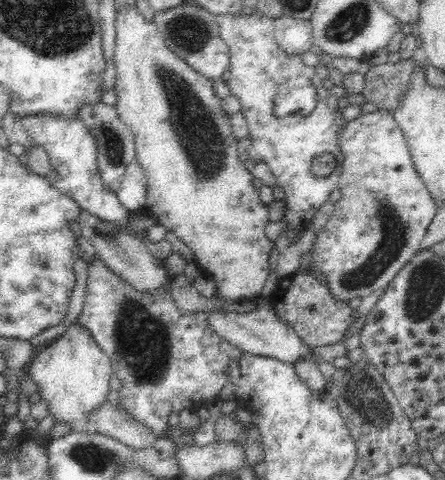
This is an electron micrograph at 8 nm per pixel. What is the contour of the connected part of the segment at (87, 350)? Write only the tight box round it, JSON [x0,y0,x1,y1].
[26,320,113,432]

